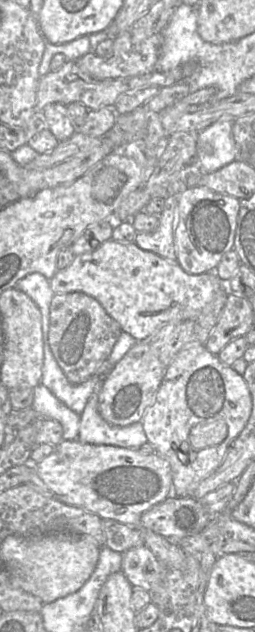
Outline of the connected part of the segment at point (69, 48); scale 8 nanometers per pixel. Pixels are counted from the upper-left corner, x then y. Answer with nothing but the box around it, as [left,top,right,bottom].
[39,28,109,77]

